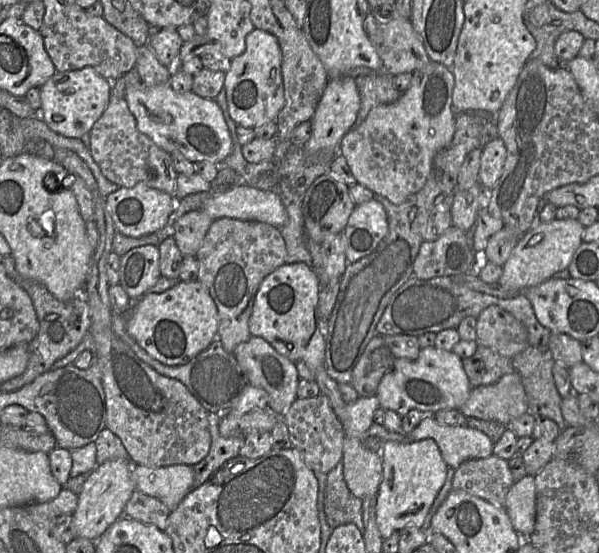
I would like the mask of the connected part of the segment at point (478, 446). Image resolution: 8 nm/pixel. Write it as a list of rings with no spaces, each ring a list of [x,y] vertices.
[[[425,415],[407,434],[414,442],[433,439],[445,463],[453,469],[457,469],[466,460],[486,458],[493,454],[494,444],[482,431],[468,426],[441,424],[434,415]]]

